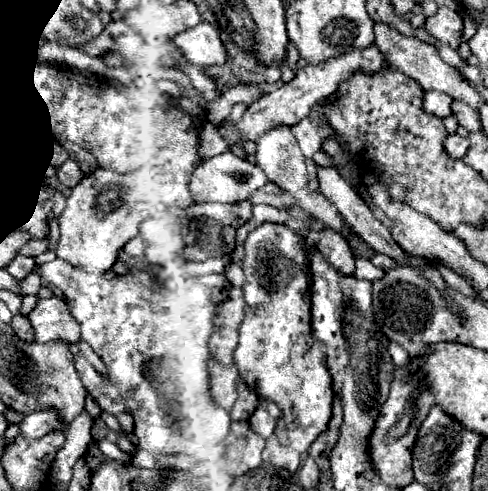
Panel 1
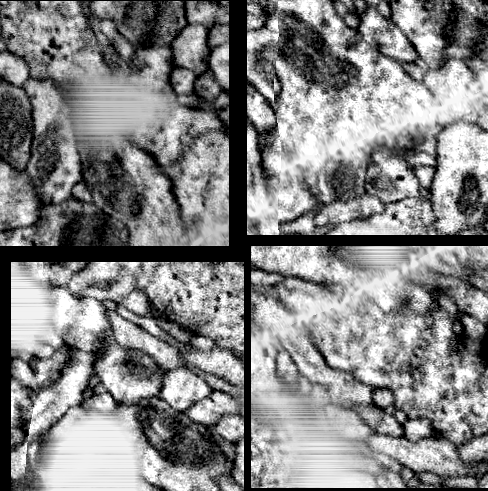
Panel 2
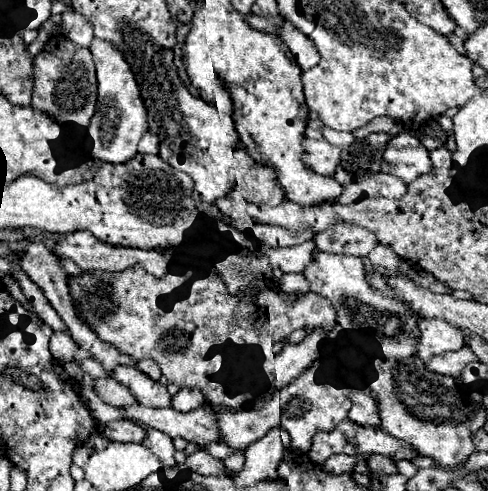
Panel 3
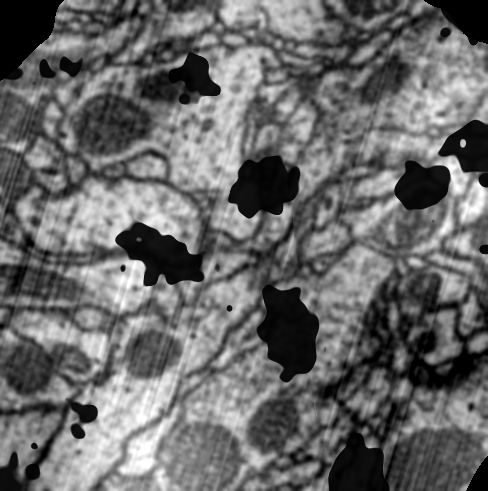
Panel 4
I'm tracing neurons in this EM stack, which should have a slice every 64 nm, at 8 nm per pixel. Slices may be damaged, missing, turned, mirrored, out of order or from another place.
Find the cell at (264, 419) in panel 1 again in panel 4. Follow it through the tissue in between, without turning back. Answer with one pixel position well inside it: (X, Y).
(54, 183)

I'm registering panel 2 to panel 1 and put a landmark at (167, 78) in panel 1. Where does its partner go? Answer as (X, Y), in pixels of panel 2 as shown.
(200, 350)

